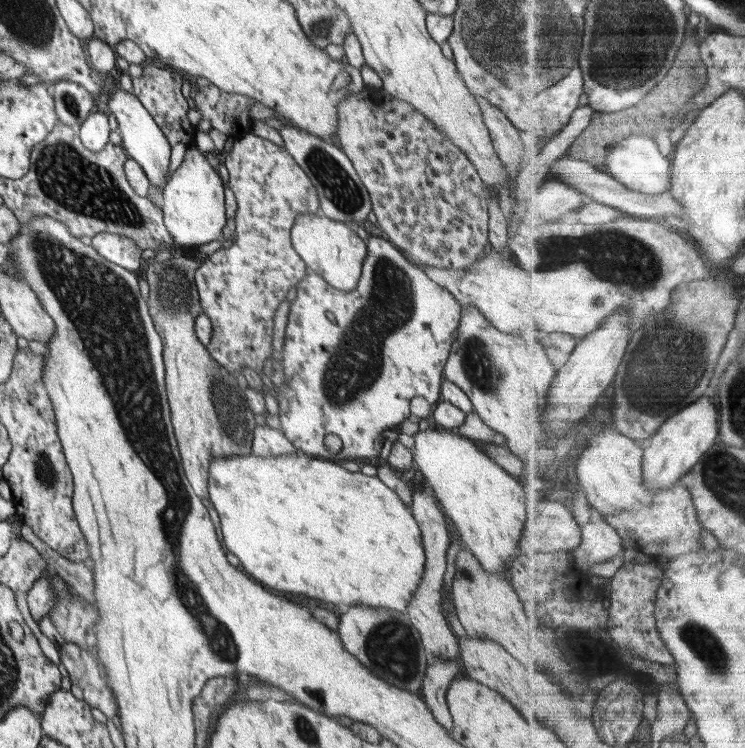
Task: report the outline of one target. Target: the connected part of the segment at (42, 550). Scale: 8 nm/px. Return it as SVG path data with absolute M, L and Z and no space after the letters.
M36 538L36 548L41 557L47 562L48 566L54 569L66 584L72 586L75 592L85 600L85 602L94 602L94 573L87 568L83 562L71 561L64 558L59 552L50 548L44 541L40 542Z

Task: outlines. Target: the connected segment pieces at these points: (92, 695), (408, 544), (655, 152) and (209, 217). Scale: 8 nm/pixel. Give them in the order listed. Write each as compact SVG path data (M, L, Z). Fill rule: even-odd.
M72 642L58 645L58 649L60 661L66 667L71 682L84 691L84 701L91 708L101 710L110 720L116 720L119 716L116 696L98 670L96 656Z
M237 454L237 456L215 456L211 460L208 479L209 500L220 514L222 520L222 542L234 556L241 562L240 568L244 568L254 580L282 592L292 594L304 594L308 598L316 598L322 602L332 602L344 608L363 604L376 608L389 608L398 612L407 612L408 605L415 595L420 581L424 576L425 550L422 542L421 530L416 522L414 513L391 488L388 488L377 476L367 476L358 472L350 472L339 462L308 456L306 454L283 454L272 458L262 458L255 454Z
M632 134L620 147L612 149L606 168L630 189L638 192L664 194L674 189L674 182L672 182L674 164L672 166L672 160L662 154L656 138L648 134Z
M189 146L184 161L170 174L168 183L162 188L160 208L164 214L164 225L174 237L173 246L197 247L218 238L226 226L224 209L224 186L220 172L210 166L208 160L195 146Z

